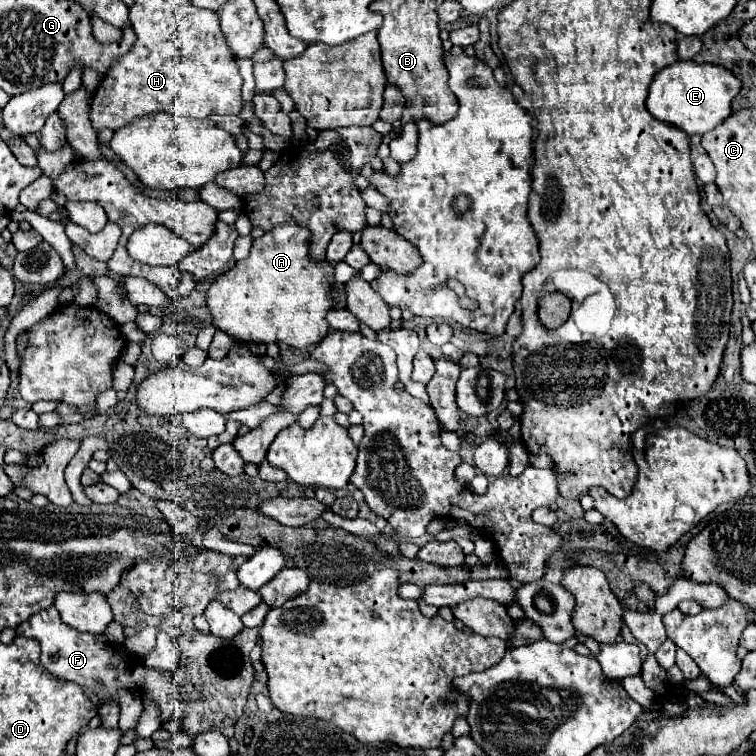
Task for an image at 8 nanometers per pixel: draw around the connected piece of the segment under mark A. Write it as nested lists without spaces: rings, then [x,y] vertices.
[[[296,223],[278,225],[272,231],[264,233],[260,239],[252,243],[250,255],[216,277],[206,291],[206,307],[212,315],[212,323],[234,337],[240,343],[288,343],[290,347],[304,349],[308,345],[316,345],[328,333],[326,311],[332,309],[328,299],[328,291],[334,285],[334,265],[328,261],[314,263],[308,259],[308,241],[310,231]]]

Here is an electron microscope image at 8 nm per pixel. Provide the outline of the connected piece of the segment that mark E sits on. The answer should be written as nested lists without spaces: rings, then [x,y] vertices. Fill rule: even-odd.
[[[676,61],[654,75],[646,107],[658,121],[666,121],[688,135],[704,135],[732,113],[730,103],[738,95],[740,87],[740,81],[724,67],[712,63]]]

